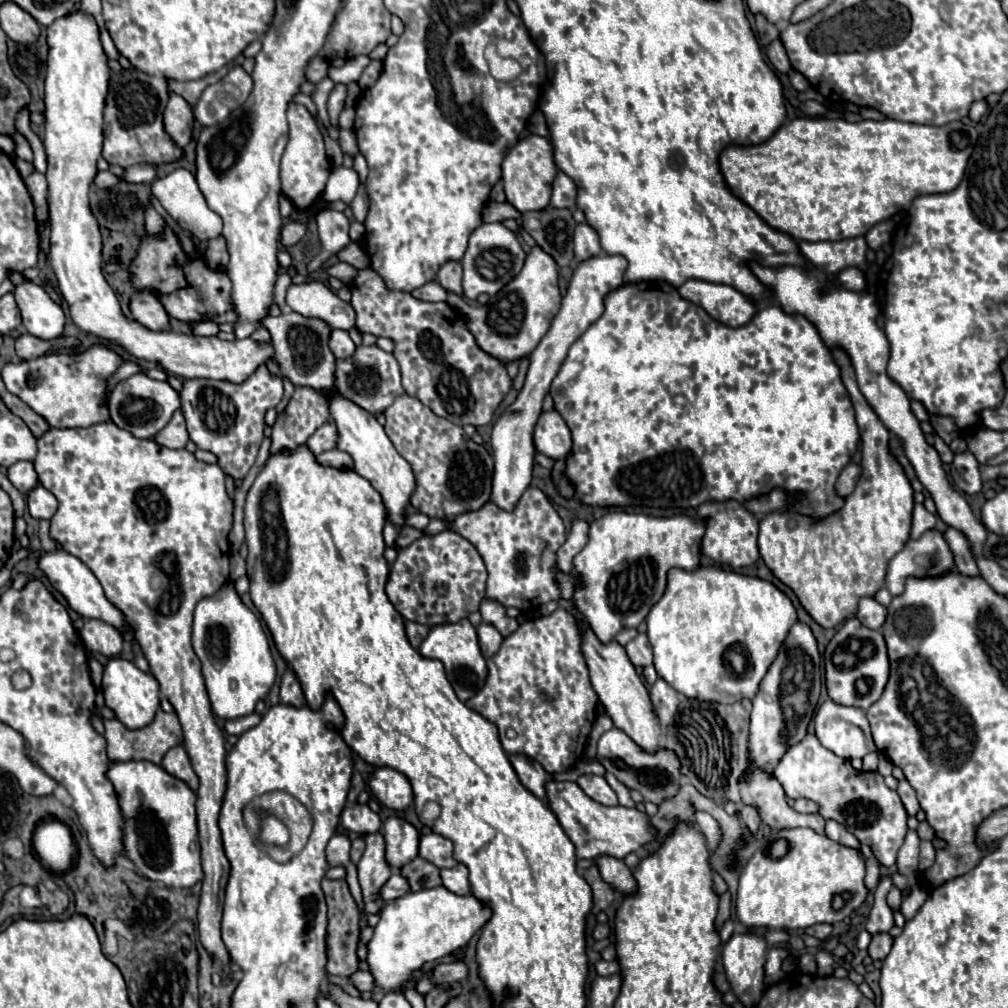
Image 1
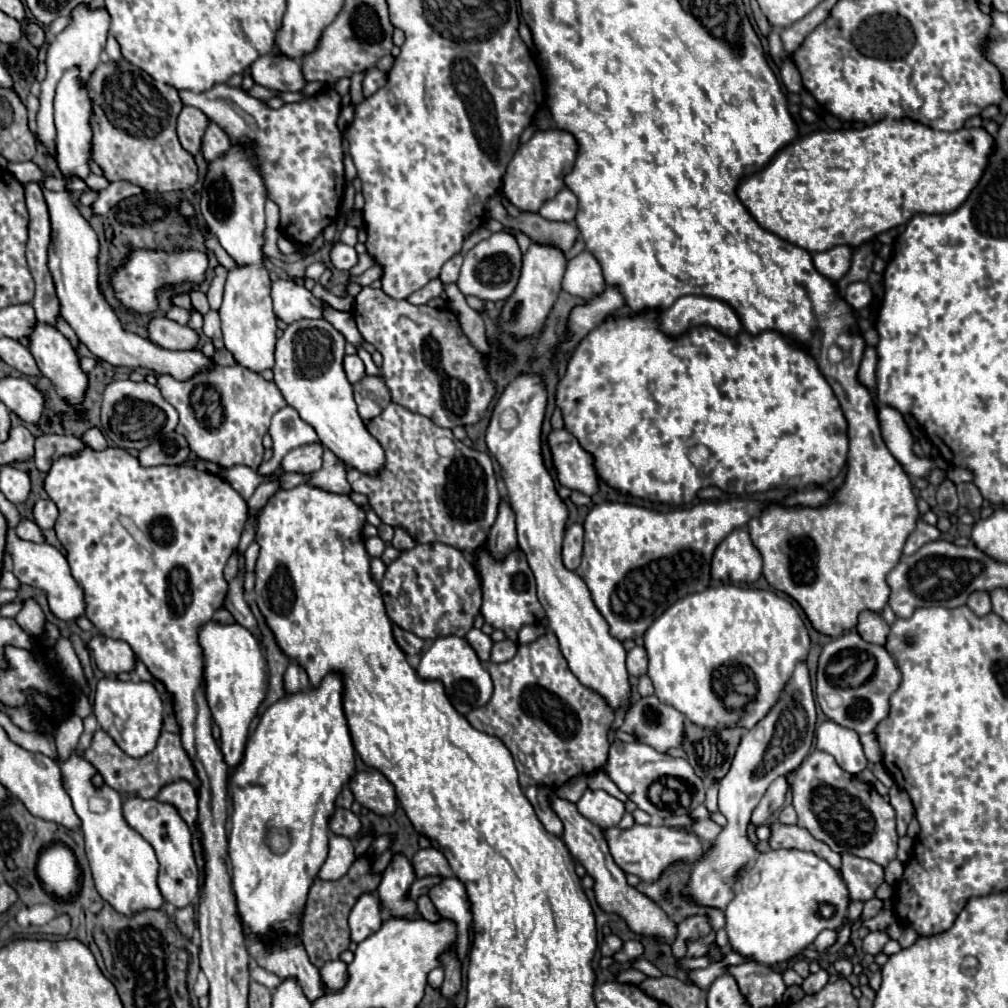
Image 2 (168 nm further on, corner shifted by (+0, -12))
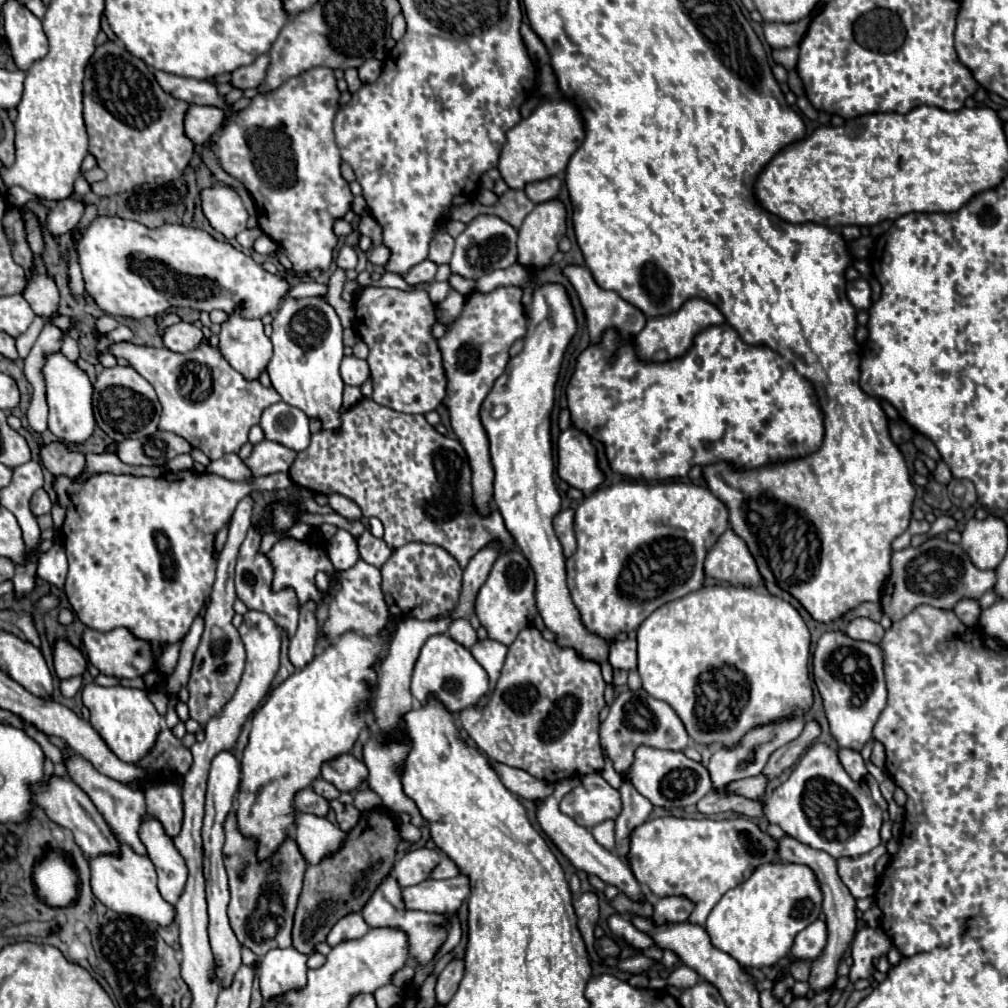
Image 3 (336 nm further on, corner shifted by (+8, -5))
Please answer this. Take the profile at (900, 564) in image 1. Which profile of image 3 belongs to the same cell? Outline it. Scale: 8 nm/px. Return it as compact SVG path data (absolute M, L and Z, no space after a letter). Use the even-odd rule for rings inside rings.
M931 537L919 547L893 551L891 575L885 583L881 605L891 621L911 613L917 605L933 605L939 609L953 609L961 599L979 599L997 581L995 571L977 569L961 545L949 543L943 537Z

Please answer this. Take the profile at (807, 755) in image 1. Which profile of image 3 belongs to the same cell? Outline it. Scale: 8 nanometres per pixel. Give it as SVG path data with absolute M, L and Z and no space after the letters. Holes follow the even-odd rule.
M813 743L791 775L765 799L769 823L779 825L787 835L801 843L827 851L831 857L861 857L881 843L881 809L873 801L865 781L853 781L841 767L835 749Z

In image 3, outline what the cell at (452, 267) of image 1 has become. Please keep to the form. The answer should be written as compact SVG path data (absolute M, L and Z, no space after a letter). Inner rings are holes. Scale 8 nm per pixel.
M441 231L433 237L431 241L431 249L429 249L429 259L437 265L443 265L443 263L449 263L451 255L453 255L453 247L455 247L455 239L447 233L447 231Z

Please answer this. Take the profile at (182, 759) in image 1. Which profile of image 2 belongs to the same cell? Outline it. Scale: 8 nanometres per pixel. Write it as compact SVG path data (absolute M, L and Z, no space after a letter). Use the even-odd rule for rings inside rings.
M185 780L173 782L157 794L157 800L171 804L189 828L195 826L195 822L197 822L197 794L195 794L193 784L189 784Z

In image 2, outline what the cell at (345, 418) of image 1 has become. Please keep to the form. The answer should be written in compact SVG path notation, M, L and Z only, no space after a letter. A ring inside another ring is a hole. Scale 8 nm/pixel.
M325 318L297 320L289 324L275 348L275 384L285 402L311 424L325 448L331 448L347 466L361 472L375 472L383 468L383 448L369 436L363 420L357 414L353 386L345 376L345 336Z

